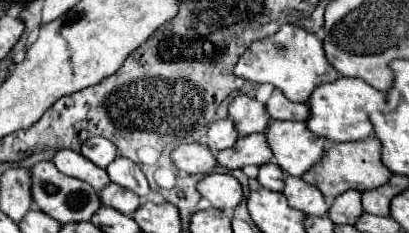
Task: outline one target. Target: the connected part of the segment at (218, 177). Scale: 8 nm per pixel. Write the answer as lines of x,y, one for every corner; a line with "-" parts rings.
210,173
198,183
198,191
216,209
228,211
242,201
242,185
230,173

